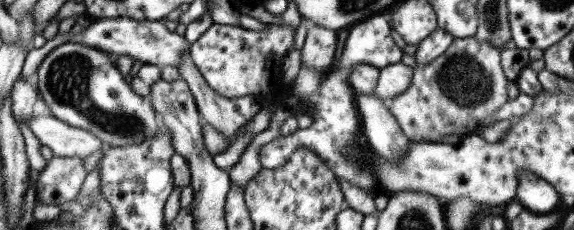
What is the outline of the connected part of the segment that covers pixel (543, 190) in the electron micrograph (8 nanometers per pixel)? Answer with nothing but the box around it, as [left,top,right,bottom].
[514,173,558,214]

